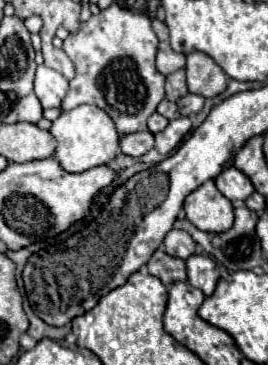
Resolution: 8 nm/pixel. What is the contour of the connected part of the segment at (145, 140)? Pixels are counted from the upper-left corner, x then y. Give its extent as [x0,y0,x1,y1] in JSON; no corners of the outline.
[121,131,153,157]

